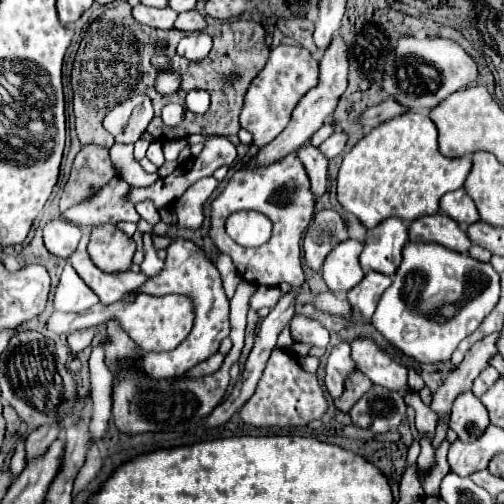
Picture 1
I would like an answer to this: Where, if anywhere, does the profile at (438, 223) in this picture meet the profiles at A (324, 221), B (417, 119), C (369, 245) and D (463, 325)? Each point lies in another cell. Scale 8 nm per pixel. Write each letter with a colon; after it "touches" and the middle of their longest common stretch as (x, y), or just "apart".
A: apart
B: touches (423, 215)
C: touches (407, 232)
D: touches (439, 243)

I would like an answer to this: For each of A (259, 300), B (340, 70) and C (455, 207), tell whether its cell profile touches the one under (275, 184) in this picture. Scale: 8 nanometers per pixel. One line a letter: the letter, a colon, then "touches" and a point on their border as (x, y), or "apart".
A: touches (268, 285)
B: touches (270, 162)
C: apart

